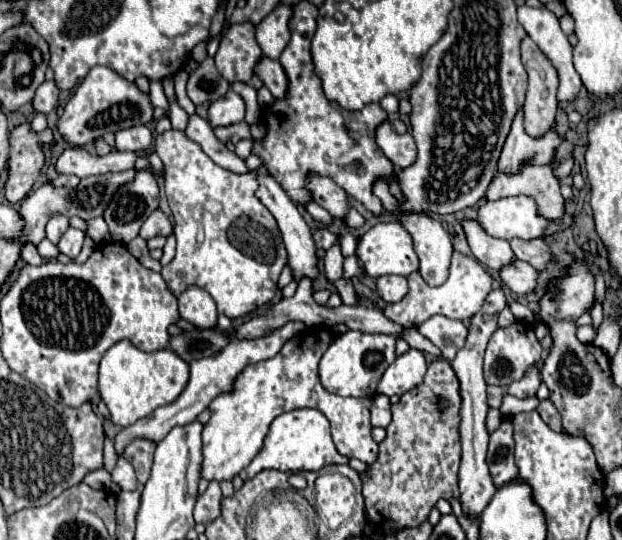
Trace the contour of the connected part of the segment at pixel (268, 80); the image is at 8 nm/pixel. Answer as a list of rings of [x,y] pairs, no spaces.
[[[263,57],[259,61],[259,67],[255,67],[255,73],[261,77],[261,81],[273,93],[275,99],[285,99],[287,97],[289,79],[287,79],[287,73],[283,71],[283,67],[281,67],[279,61]]]

